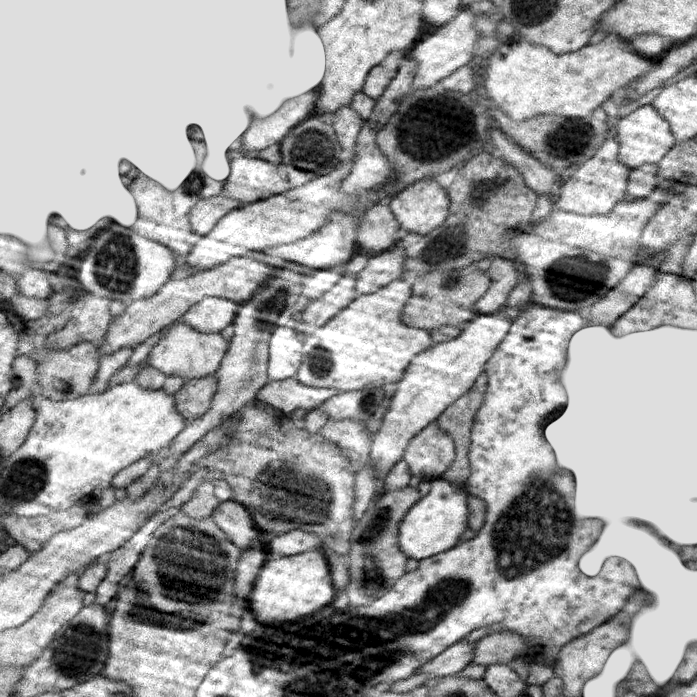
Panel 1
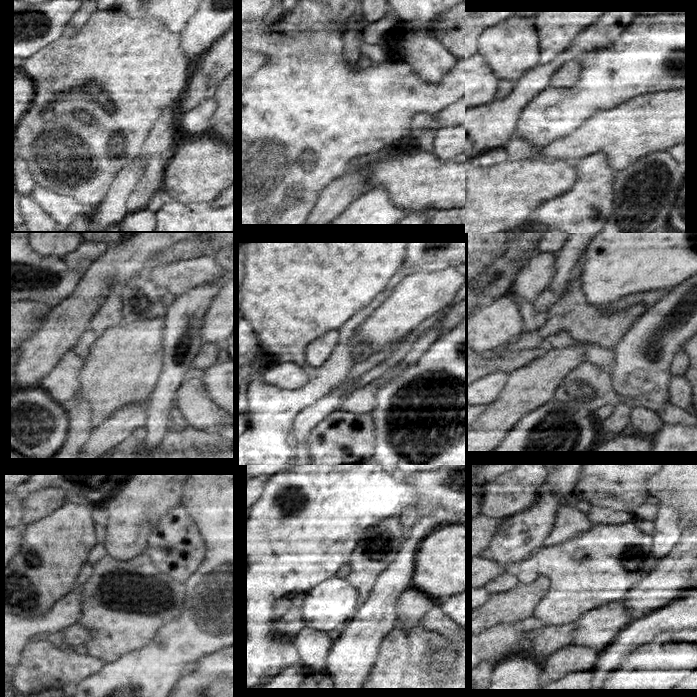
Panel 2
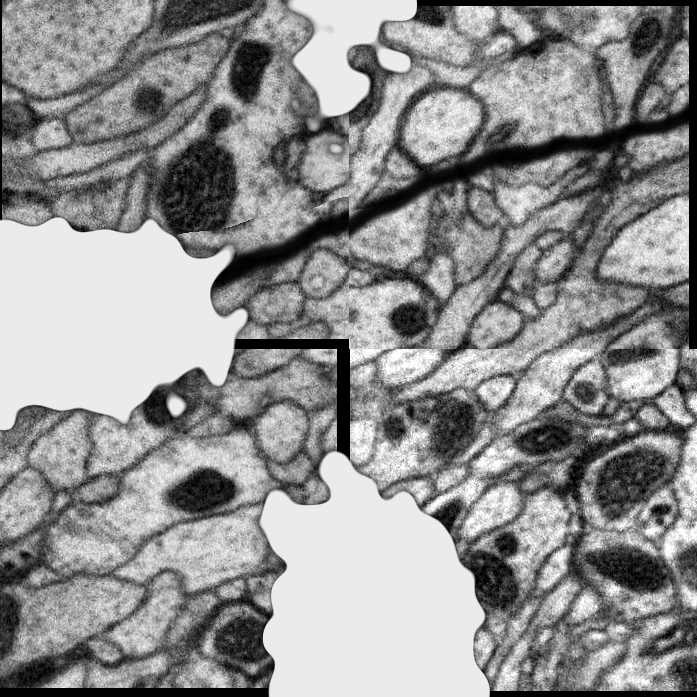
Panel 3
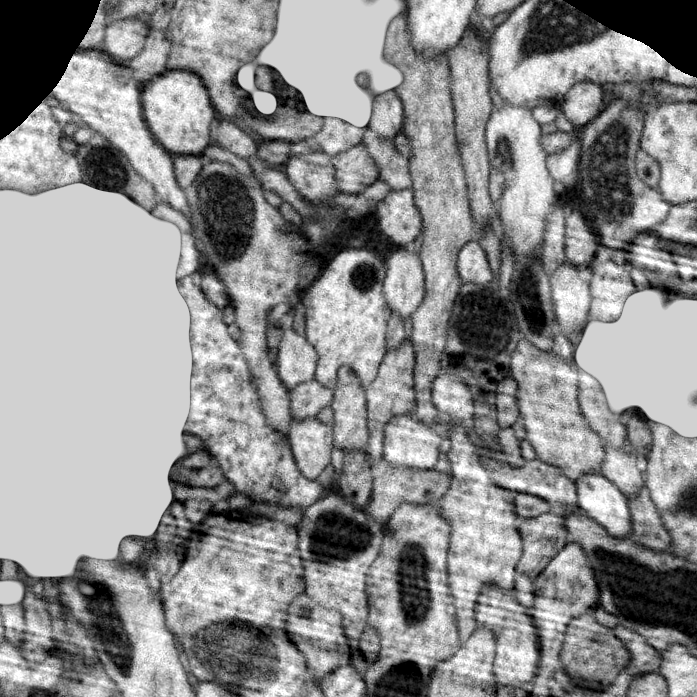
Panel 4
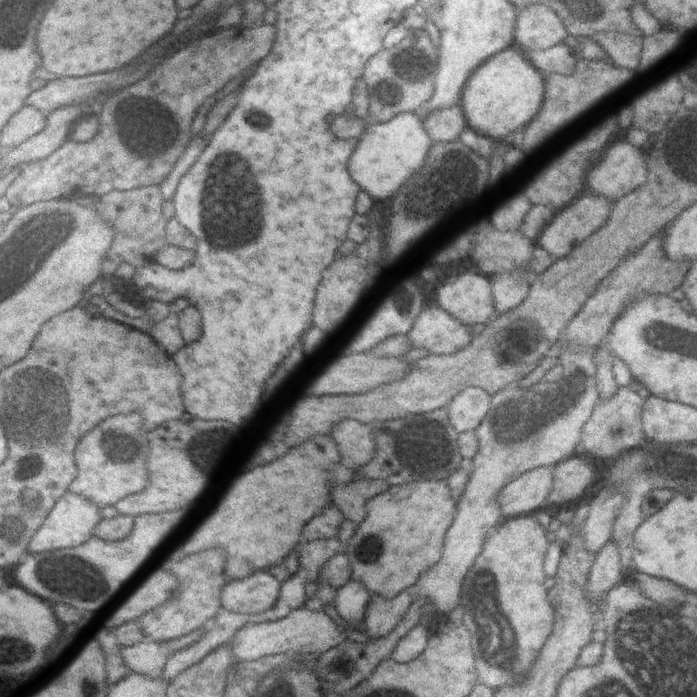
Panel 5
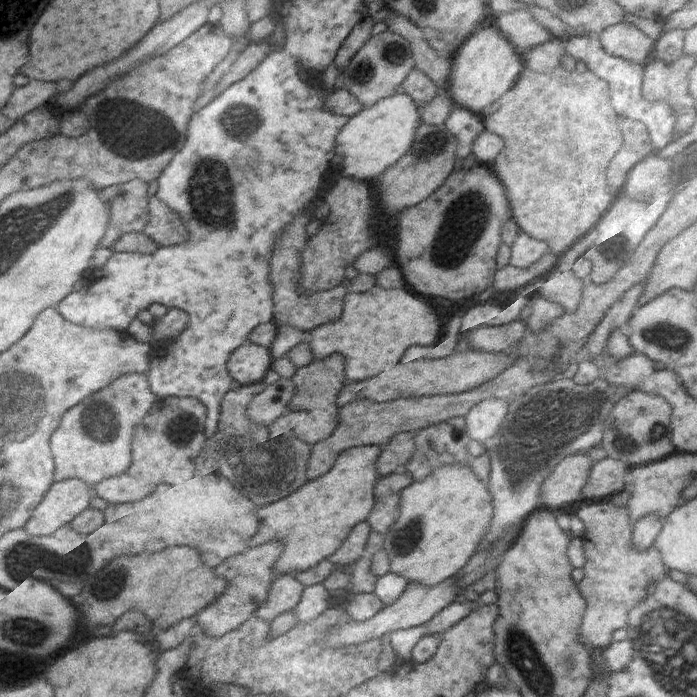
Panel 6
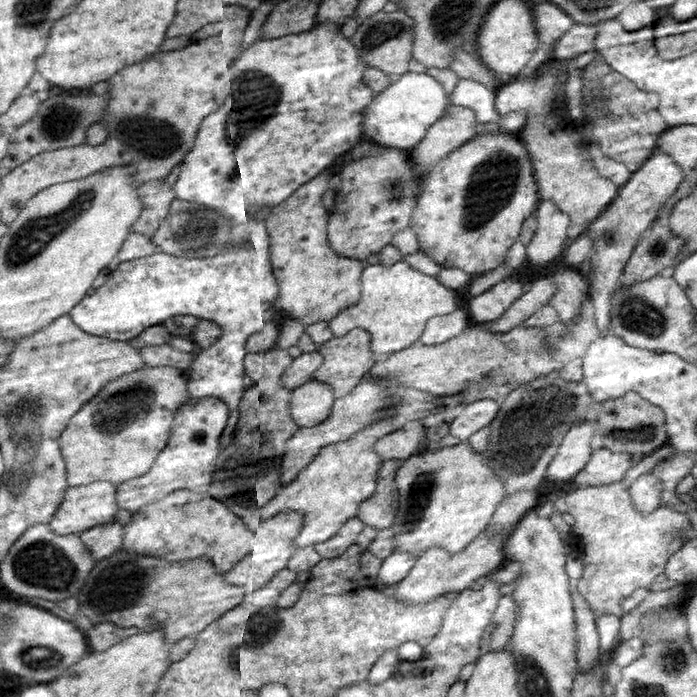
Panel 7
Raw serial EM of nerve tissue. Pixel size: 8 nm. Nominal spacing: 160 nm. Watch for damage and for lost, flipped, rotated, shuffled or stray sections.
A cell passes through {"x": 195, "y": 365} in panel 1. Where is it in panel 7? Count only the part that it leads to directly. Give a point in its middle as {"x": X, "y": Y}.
{"x": 486, "y": 310}

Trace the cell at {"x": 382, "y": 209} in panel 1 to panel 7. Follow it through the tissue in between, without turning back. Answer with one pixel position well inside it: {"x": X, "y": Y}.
{"x": 403, "y": 444}

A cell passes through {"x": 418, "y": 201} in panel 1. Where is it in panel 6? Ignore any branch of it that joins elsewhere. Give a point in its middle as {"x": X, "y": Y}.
{"x": 317, "y": 419}

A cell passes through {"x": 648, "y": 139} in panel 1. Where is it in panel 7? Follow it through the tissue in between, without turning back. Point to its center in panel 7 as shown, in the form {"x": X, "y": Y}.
{"x": 119, "y": 436}

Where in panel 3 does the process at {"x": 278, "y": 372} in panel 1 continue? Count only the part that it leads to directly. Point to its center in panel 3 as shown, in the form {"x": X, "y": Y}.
{"x": 441, "y": 279}

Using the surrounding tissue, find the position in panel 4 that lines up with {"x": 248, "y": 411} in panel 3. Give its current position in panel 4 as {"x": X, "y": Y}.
{"x": 381, "y": 477}

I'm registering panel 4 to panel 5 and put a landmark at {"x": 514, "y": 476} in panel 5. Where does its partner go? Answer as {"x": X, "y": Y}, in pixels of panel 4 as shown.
{"x": 552, "y": 265}

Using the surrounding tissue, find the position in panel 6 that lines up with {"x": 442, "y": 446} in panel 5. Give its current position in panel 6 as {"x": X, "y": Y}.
{"x": 462, "y": 448}

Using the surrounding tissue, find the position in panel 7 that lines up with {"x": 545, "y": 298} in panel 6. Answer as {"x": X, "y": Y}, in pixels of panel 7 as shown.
{"x": 534, "y": 291}

